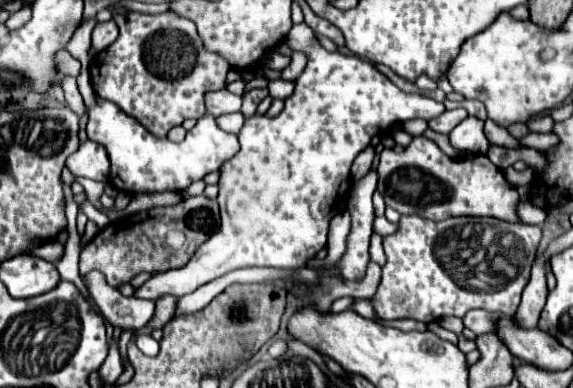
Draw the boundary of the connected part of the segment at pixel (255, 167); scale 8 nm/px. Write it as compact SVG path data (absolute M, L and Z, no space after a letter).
M294 25L286 35L286 43L292 51L302 51L308 59L300 79L296 79L294 93L286 99L284 109L276 117L254 115L244 121L238 133L240 151L222 163L220 167L220 229L200 245L188 265L154 273L142 287L136 289L136 297L160 299L162 293L186 295L200 285L226 275L240 267L276 267L276 269L300 269L326 247L330 219L346 209L350 195L350 167L360 151L364 151L372 137L390 131L392 127L422 117L426 121L442 115L446 107L430 97L418 93L400 91L388 77L384 77L370 61L356 55L344 55L340 51L326 51L314 37L314 31L306 25Z

